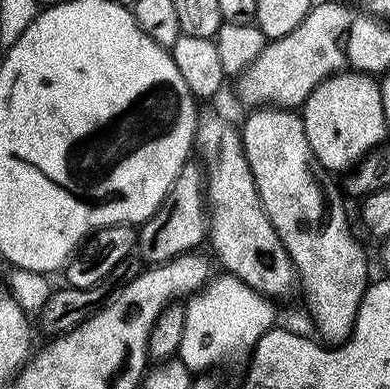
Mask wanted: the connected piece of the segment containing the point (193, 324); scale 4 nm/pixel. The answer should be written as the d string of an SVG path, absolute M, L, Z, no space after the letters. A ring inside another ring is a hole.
M231 274L210 278L209 282L184 304L183 341L179 358L191 372L213 369L236 351L248 352L257 344L257 301L259 295Z

